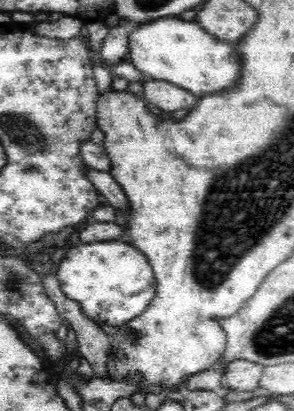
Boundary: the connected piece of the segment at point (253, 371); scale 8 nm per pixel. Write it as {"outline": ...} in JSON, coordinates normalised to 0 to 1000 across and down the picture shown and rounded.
{"outline":[[[796,873],[772,883],[759,915],[779,949],[847,951],[878,944],[905,893],[840,873]]]}

